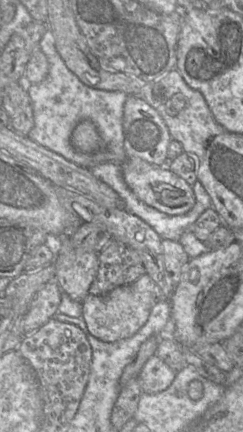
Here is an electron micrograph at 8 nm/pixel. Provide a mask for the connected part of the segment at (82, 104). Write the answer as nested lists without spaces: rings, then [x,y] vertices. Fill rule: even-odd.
[[[51,30],[42,36],[38,49],[46,56],[49,63],[47,77],[38,84],[26,85],[33,110],[34,125],[28,137],[45,148],[63,156],[66,160],[84,167],[99,180],[115,190],[125,203],[124,210],[139,217],[152,227],[163,240],[179,241],[183,233],[208,208],[212,208],[210,196],[202,184],[197,181],[192,185],[195,195],[194,207],[183,215],[169,215],[150,207],[139,200],[123,178],[121,165],[128,159],[124,149],[123,110],[129,95],[121,91],[95,89],[83,84],[71,72],[56,50],[55,39]],[[82,120],[91,121],[102,141],[103,149],[95,153],[83,153],[71,144],[71,135],[76,125]]]

